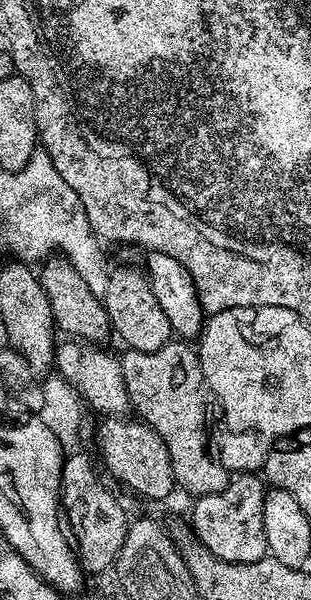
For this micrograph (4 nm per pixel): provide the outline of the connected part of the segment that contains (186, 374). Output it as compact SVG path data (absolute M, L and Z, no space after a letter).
M170 341L162 349L157 351L133 351L131 349L125 350L123 354L119 356L120 368L122 369L122 377L124 378L124 388L128 394L131 406L136 407L135 414L142 417L143 422L147 423L149 427L153 427L158 433L158 437L162 437L162 441L166 445L166 453L170 453L170 465L172 466L172 472L176 478L176 487L179 490L189 491L192 497L199 497L202 495L209 495L210 493L218 493L222 489L226 489L228 484L230 473L224 468L224 464L220 462L219 458L208 448L208 399L210 403L210 392L208 390L208 382L204 380L204 374L200 368L200 357L195 350L192 351L187 342L184 341Z

